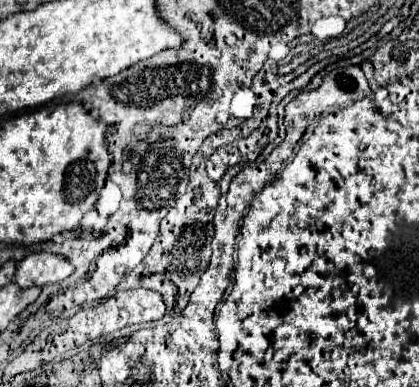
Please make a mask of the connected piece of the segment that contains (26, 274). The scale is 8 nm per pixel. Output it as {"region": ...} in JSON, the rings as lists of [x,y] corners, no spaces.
{"region":[[[50,252],[28,254],[16,268],[16,284],[20,288],[46,286],[66,280],[74,272],[72,264]]]}

